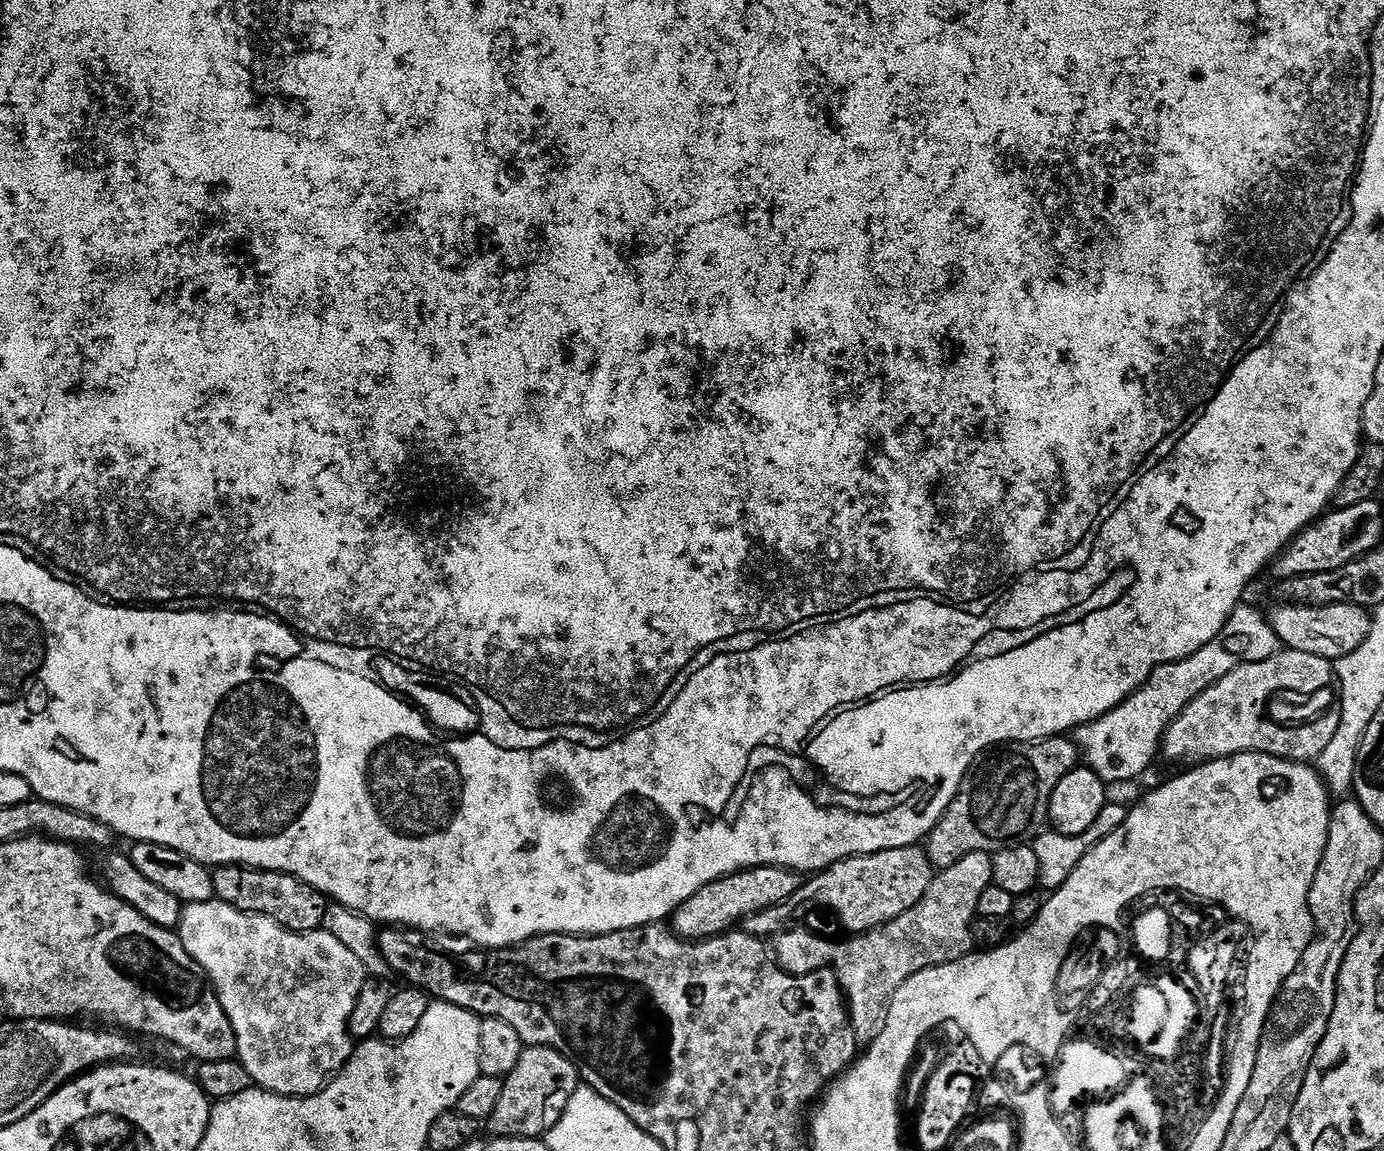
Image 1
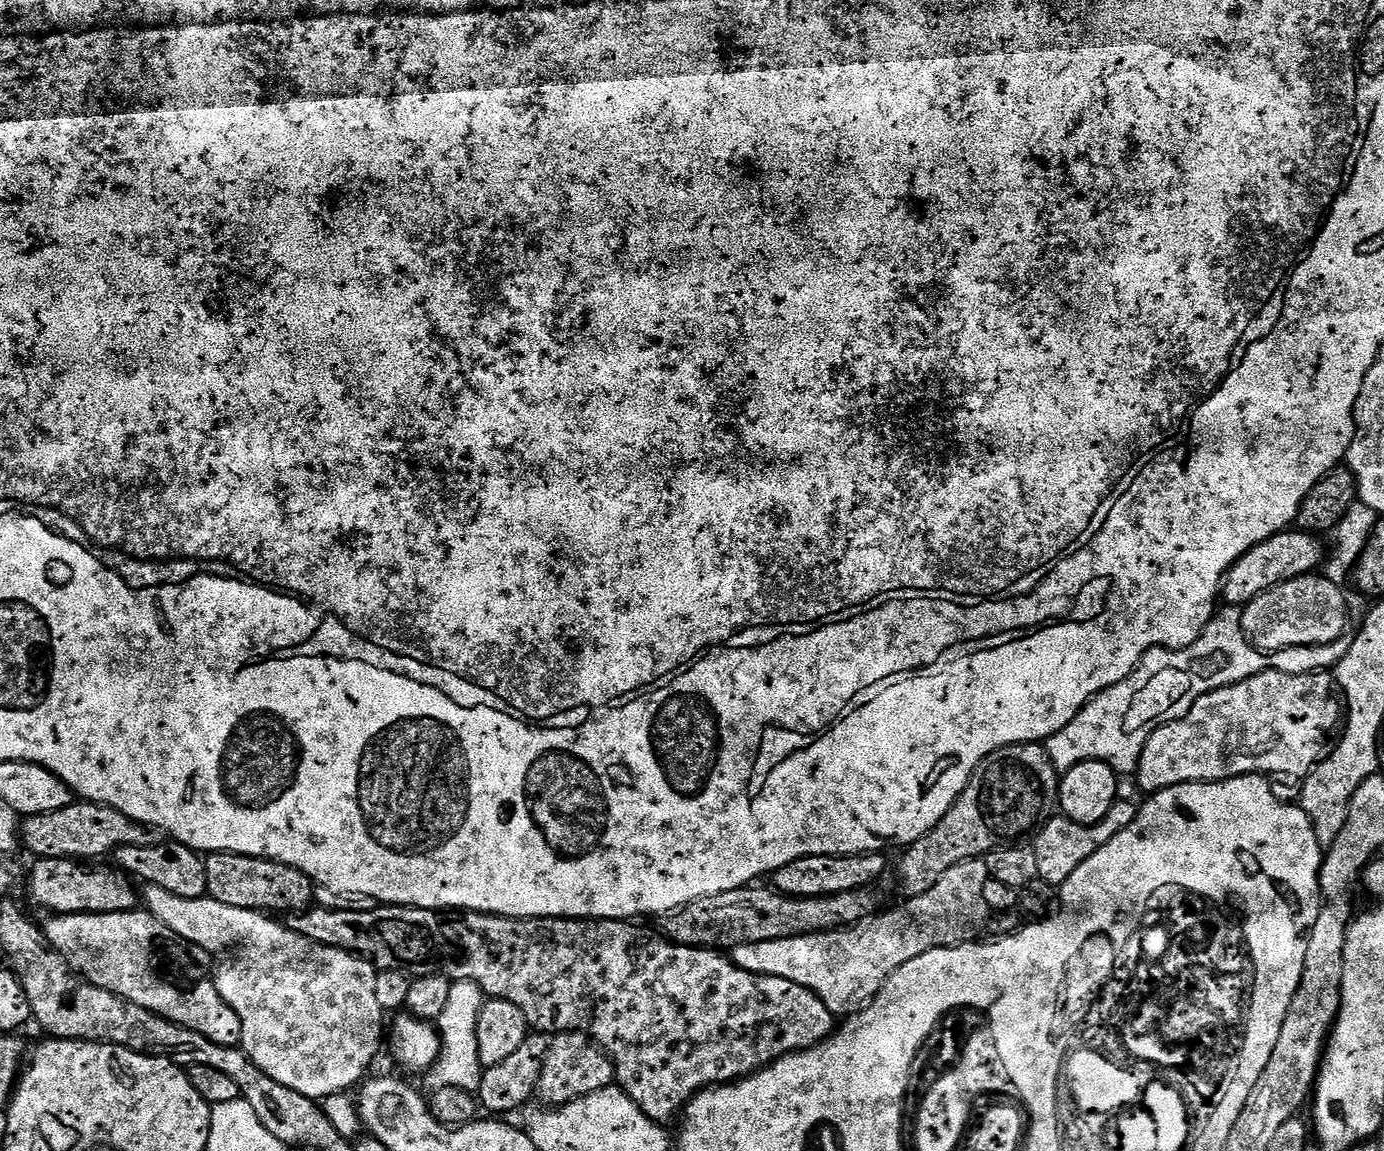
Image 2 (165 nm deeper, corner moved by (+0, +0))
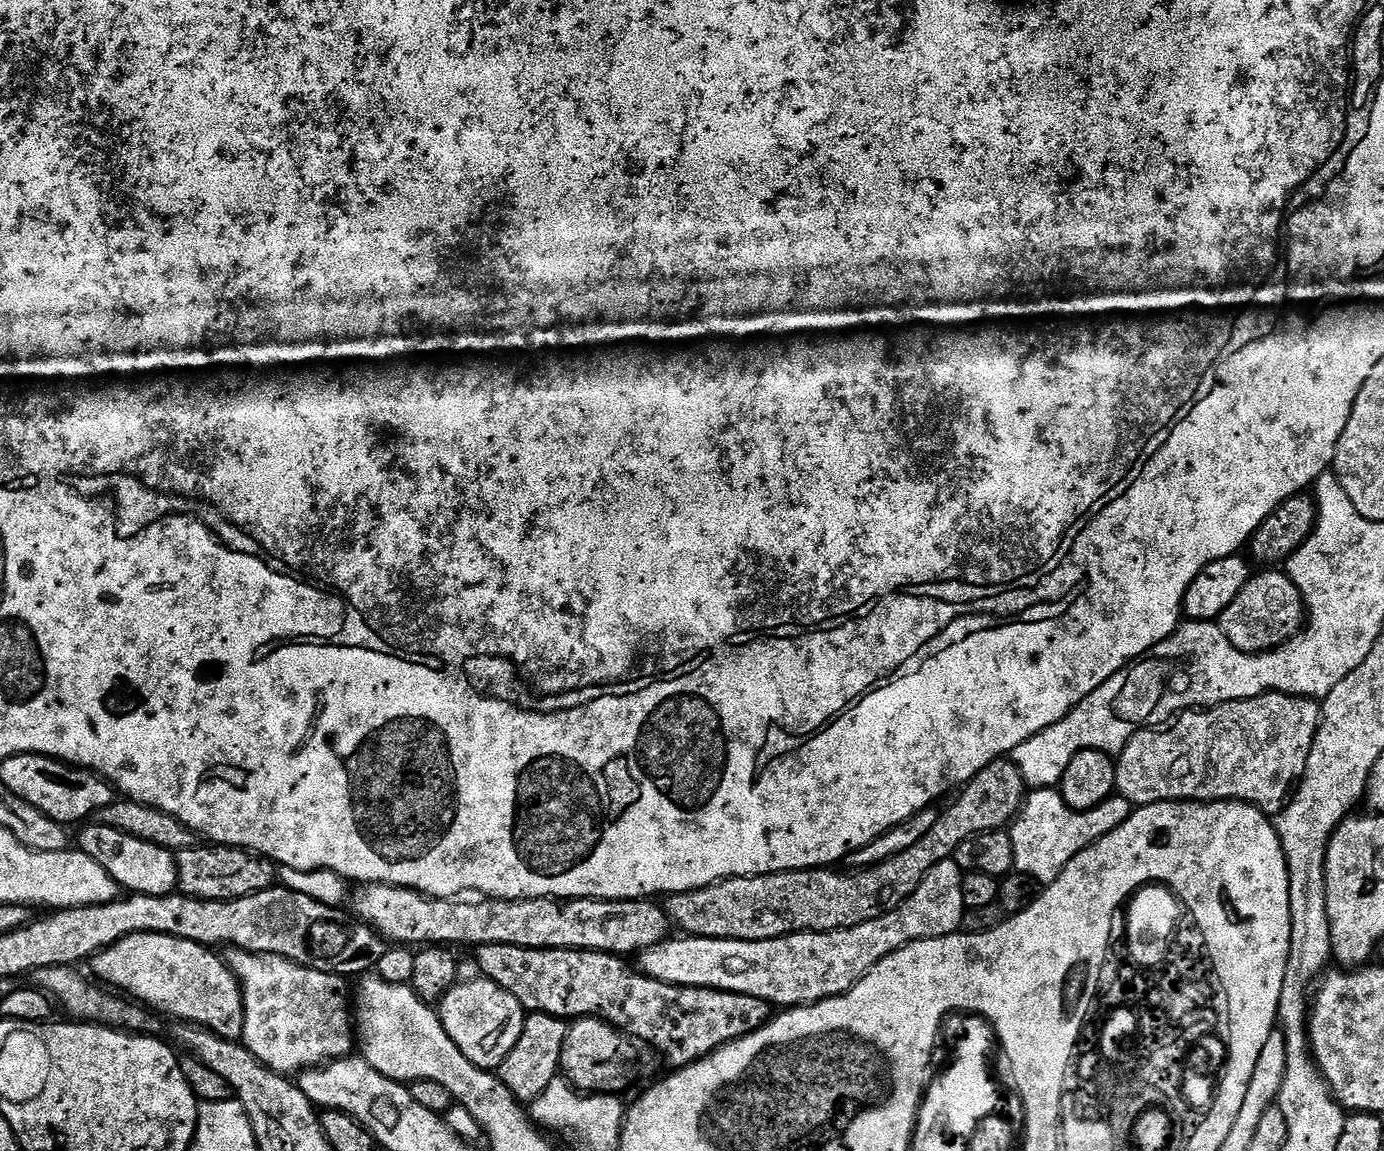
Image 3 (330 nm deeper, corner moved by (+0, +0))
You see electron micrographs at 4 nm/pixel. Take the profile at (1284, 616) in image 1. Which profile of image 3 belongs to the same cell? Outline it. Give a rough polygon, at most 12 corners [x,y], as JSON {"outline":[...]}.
{"outline":[[1260,570],[1219,618],[1238,650],[1270,652],[1306,623],[1287,571]]}

